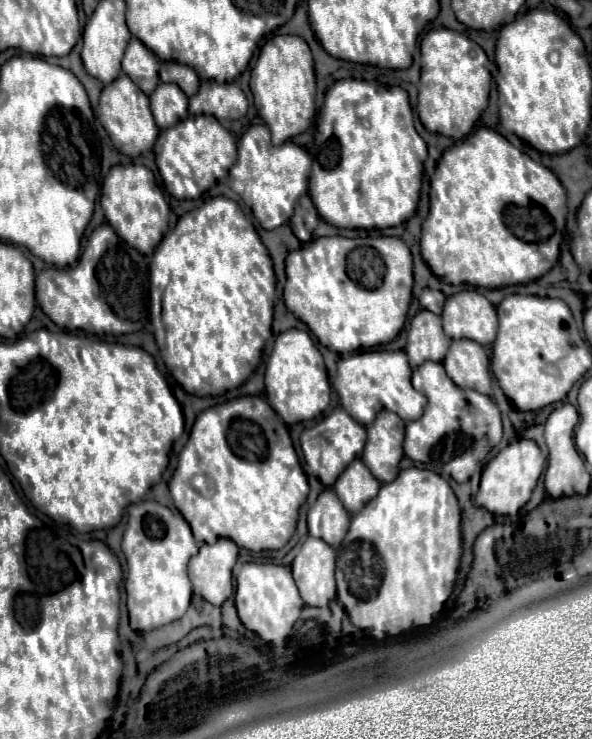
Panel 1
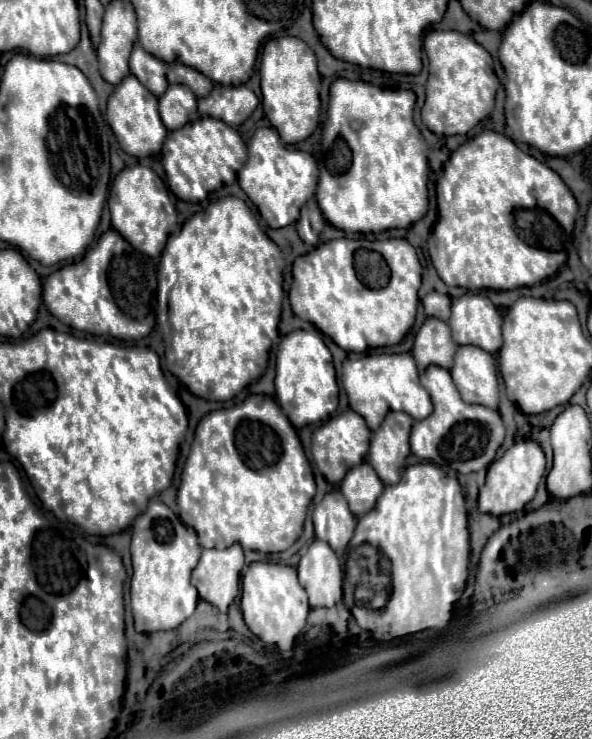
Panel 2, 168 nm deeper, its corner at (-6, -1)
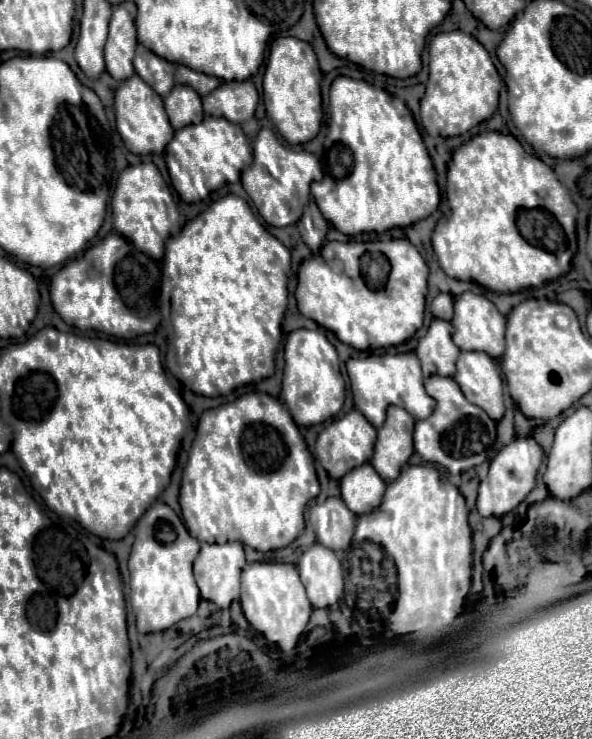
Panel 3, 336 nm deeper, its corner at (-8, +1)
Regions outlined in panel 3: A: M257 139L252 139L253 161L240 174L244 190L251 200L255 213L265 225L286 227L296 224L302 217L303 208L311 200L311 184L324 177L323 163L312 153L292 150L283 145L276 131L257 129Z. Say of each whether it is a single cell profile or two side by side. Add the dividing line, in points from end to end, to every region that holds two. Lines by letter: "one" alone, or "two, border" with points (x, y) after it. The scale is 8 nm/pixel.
A: one

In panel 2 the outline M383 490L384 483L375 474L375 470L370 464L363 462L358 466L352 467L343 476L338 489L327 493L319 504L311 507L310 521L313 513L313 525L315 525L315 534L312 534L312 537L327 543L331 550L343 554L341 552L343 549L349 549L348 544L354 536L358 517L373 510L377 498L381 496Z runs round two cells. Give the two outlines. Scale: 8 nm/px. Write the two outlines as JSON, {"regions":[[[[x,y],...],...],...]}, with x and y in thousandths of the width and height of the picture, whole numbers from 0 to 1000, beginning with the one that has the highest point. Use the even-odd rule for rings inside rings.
{"regions":[[[[613,625],[579,644],[571,663],[586,677],[595,697],[605,701],[630,690],[637,674],[647,667],[649,654],[633,641],[632,633]]],[[[561,663],[539,682],[525,686],[524,705],[527,694],[532,710],[529,728],[552,735],[559,744],[573,750],[579,750],[579,743],[590,743],[588,736],[598,725],[605,701],[595,697],[574,663]]]]}

